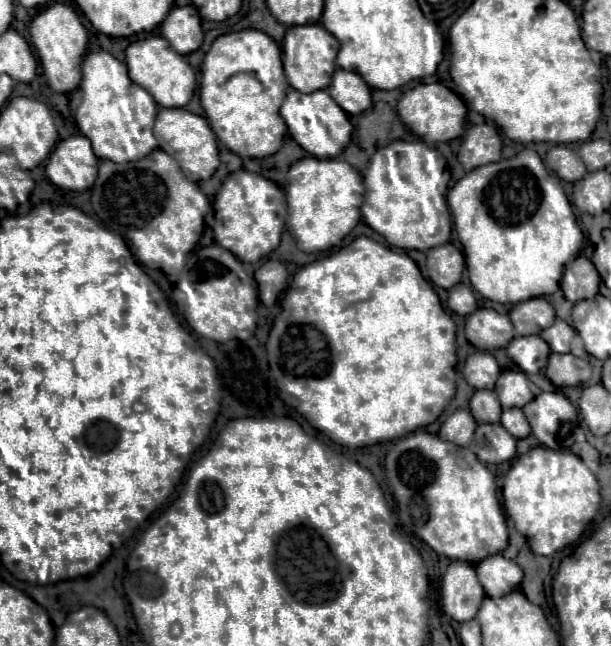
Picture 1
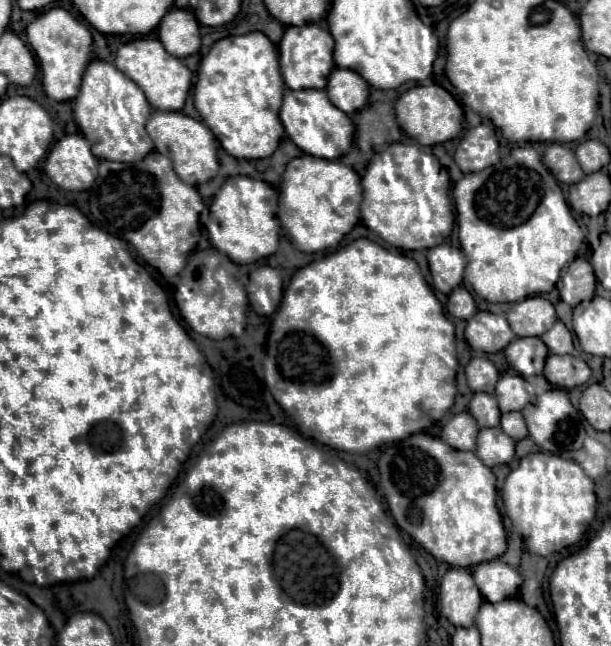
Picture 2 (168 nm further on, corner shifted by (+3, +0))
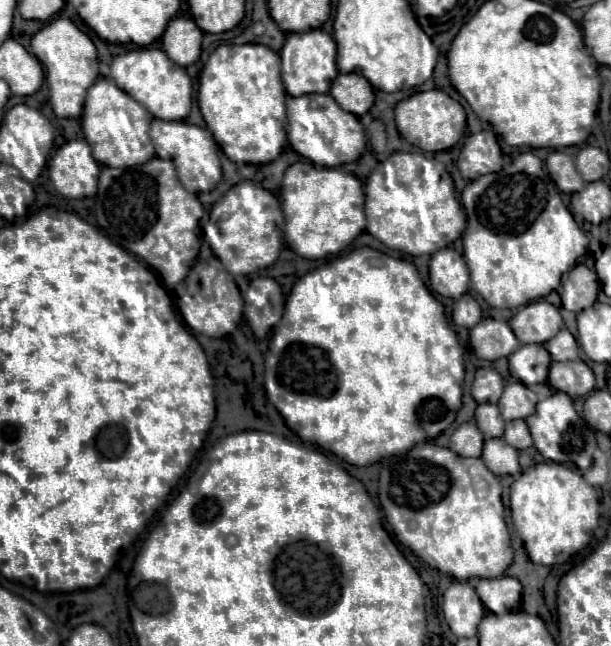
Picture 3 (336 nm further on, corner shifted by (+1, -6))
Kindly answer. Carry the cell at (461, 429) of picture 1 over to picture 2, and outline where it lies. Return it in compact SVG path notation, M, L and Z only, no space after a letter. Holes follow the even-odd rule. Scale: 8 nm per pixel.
M469 412L455 414L441 430L441 440L457 450L475 450L479 426Z

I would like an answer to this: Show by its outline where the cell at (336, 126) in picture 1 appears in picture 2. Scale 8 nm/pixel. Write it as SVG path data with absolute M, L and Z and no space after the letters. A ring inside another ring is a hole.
M287 90L279 118L283 122L286 137L293 140L309 156L337 160L351 150L355 132L353 120L329 102L325 90Z

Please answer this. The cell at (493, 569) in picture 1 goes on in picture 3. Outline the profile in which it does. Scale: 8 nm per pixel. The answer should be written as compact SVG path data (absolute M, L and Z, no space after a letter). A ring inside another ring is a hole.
M501 576L501 578L487 578L477 582L477 592L479 598L483 600L485 608L503 614L519 606L521 602L521 582L511 576Z

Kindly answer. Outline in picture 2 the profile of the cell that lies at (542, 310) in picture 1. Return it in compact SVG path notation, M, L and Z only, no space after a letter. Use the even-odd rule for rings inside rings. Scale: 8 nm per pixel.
M533 296L515 302L507 312L507 322L517 336L541 336L549 326L557 322L555 308L549 300Z

